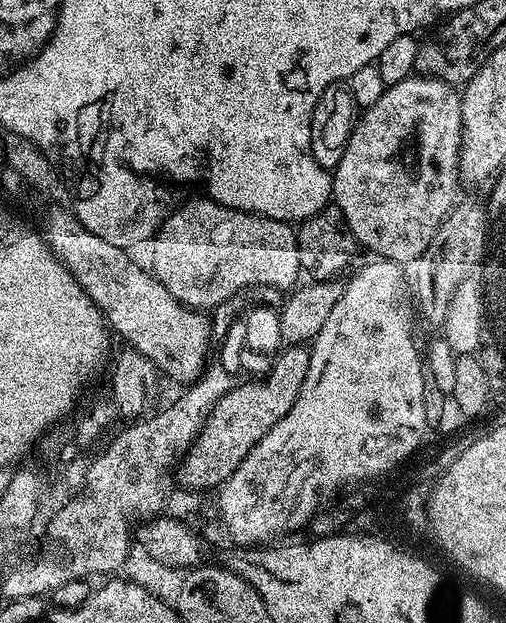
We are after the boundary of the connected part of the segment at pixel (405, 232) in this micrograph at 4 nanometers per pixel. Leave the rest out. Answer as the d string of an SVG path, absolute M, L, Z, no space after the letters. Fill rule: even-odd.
M414 76L403 80L394 86L386 86L383 96L375 100L375 104L364 107L363 113L354 121L353 131L345 145L343 160L331 172L333 180L332 201L343 212L346 222L349 223L349 231L353 233L358 247L366 246L370 255L386 262L398 264L412 264L424 250L431 244L435 232L441 227L441 222L453 209L458 201L457 182L459 183L459 167L461 164L461 94L447 82L441 82L437 78L428 76Z

